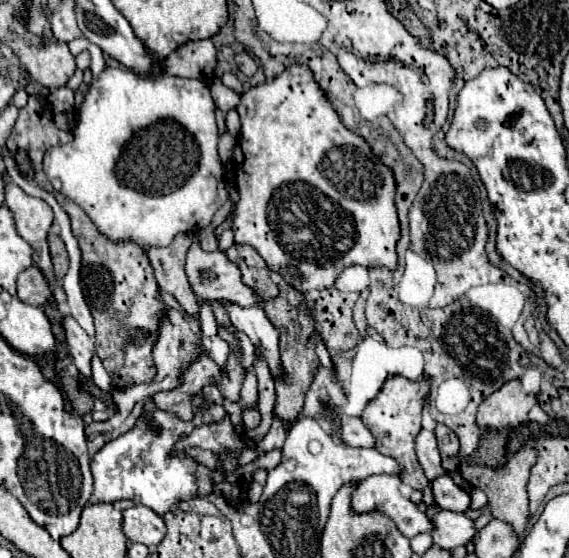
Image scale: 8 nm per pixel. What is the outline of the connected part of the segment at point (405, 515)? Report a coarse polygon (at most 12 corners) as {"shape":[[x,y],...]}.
{"shape":[[369,476],[351,496],[355,514],[377,508],[407,538],[433,530],[401,496],[399,478]]}

